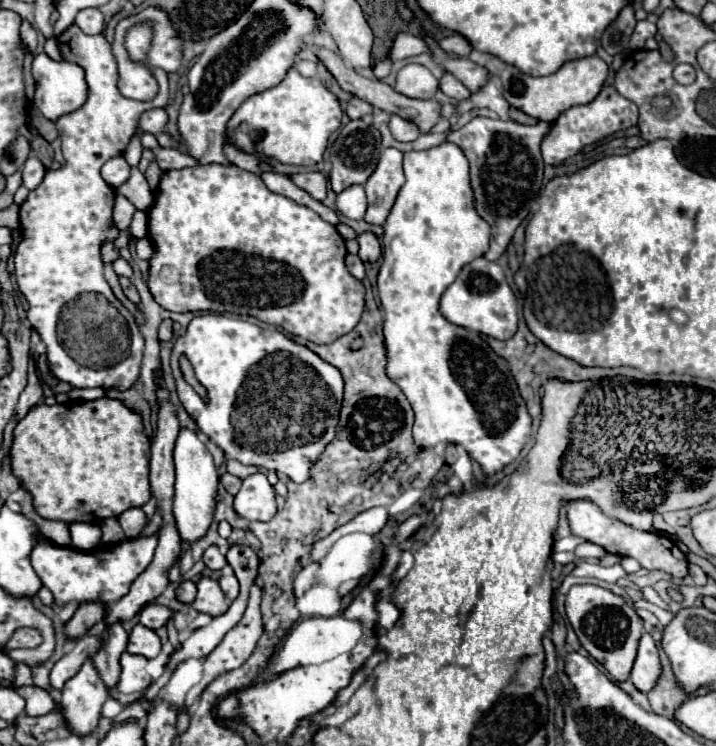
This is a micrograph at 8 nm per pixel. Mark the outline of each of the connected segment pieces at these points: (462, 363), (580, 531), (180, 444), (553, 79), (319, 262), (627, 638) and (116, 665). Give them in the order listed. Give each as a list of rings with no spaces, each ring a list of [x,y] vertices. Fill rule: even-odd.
[[[440,143],[434,149],[426,149],[426,151],[412,151],[412,153],[404,153],[404,175],[406,175],[406,183],[402,185],[398,199],[384,223],[384,261],[380,265],[380,273],[378,273],[378,291],[380,291],[380,301],[382,301],[382,309],[384,309],[384,339],[386,339],[386,351],[388,351],[388,377],[404,391],[404,395],[408,397],[414,413],[416,413],[416,421],[414,421],[414,439],[416,445],[420,447],[436,447],[438,443],[462,443],[464,449],[468,451],[468,455],[472,459],[476,459],[482,469],[486,473],[496,473],[498,469],[502,469],[504,465],[512,463],[518,453],[522,451],[522,447],[526,445],[530,431],[532,431],[532,421],[530,415],[526,411],[524,401],[520,399],[516,381],[512,379],[508,365],[504,363],[504,359],[500,359],[490,347],[488,343],[480,337],[480,333],[476,331],[468,331],[464,327],[452,325],[448,323],[442,313],[438,311],[438,301],[442,297],[442,293],[446,291],[446,287],[456,279],[456,275],[460,273],[460,269],[464,265],[468,265],[472,259],[482,257],[488,251],[488,241],[490,241],[490,227],[488,223],[476,213],[474,207],[474,195],[472,195],[472,187],[470,187],[470,175],[468,175],[468,159],[464,159],[464,153],[460,151],[460,147],[456,147],[454,143]]]
[[[570,501],[568,521],[570,521],[570,529],[574,535],[604,547],[608,553],[616,553],[620,557],[634,557],[644,569],[660,569],[678,579],[688,575],[688,559],[684,557],[684,553],[678,549],[678,545],[672,539],[664,535],[648,533],[648,531],[638,531],[622,521],[610,519],[592,501]]]
[[[180,429],[180,435],[176,439],[174,447],[174,467],[176,467],[176,493],[174,493],[174,519],[178,533],[182,541],[196,543],[202,539],[212,521],[216,511],[216,497],[218,497],[218,471],[214,467],[212,455],[204,447],[204,443],[198,439],[194,431]]]
[[[474,49],[468,55],[468,59],[482,65],[484,69],[488,69],[490,75],[500,77],[500,81],[504,85],[504,95],[512,107],[518,107],[520,111],[528,113],[530,117],[536,117],[540,121],[550,121],[550,123],[556,121],[558,115],[564,113],[566,109],[576,107],[576,105],[586,105],[592,99],[596,99],[596,95],[602,91],[604,81],[608,77],[608,65],[596,55],[584,57],[584,59],[572,61],[572,63],[564,63],[564,67],[560,67],[556,73],[546,75],[546,77],[524,75],[516,67],[502,63],[498,57],[494,57],[490,53],[474,51]]]
[[[198,165],[198,167],[190,167],[190,169],[172,169],[166,171],[162,175],[160,187],[156,191],[156,201],[148,211],[148,231],[156,243],[156,253],[150,259],[150,279],[148,279],[148,287],[150,293],[154,295],[154,299],[170,311],[214,311],[214,313],[236,313],[236,315],[252,315],[258,321],[282,327],[284,331],[304,337],[308,341],[314,343],[332,343],[336,341],[340,335],[346,335],[348,331],[352,331],[364,311],[364,285],[362,281],[358,281],[344,265],[344,257],[346,257],[346,245],[344,239],[338,235],[336,227],[322,221],[312,209],[296,205],[294,201],[290,201],[284,195],[276,195],[272,191],[268,191],[268,187],[264,185],[264,181],[254,175],[254,173],[246,173],[242,169],[238,169],[236,165],[232,167],[224,167],[224,165]]]
[[[574,585],[566,595],[566,615],[582,647],[606,667],[614,681],[626,681],[636,657],[638,641],[644,633],[644,621],[620,595],[598,585]]]
[[[120,623],[108,627],[108,631],[102,635],[102,647],[100,651],[92,657],[94,667],[98,675],[102,677],[104,685],[108,689],[116,689],[118,679],[120,679],[120,655],[126,651],[128,645],[128,633]]]

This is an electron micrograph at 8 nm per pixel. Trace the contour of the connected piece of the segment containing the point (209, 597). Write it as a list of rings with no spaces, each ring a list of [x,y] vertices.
[[[202,577],[198,583],[198,595],[196,595],[196,601],[192,603],[192,607],[200,613],[208,613],[212,617],[218,617],[218,615],[224,615],[230,607],[230,603],[226,601],[224,593],[220,591],[220,585],[218,581],[214,579],[208,579],[208,577]]]

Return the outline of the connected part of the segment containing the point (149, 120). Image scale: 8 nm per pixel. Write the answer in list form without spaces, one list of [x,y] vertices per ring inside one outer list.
[[[164,109],[144,111],[144,115],[140,117],[140,131],[156,135],[156,133],[160,133],[166,127],[166,121],[168,121],[168,115],[166,115]]]

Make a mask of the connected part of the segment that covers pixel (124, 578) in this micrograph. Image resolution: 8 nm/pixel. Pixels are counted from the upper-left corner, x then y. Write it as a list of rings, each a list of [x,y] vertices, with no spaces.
[[[38,537],[36,545],[32,549],[32,567],[42,579],[44,587],[48,587],[54,595],[54,603],[58,607],[64,607],[72,601],[84,605],[84,603],[114,603],[120,597],[124,597],[144,567],[152,561],[154,549],[156,549],[158,537],[136,537],[136,539],[124,539],[114,545],[100,545],[92,551],[78,551],[72,547],[60,547],[46,537]]]

